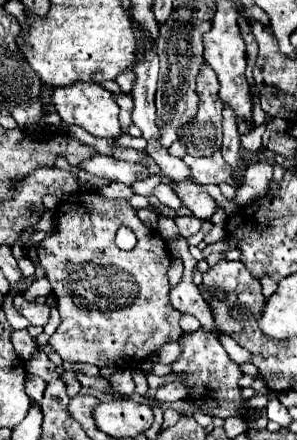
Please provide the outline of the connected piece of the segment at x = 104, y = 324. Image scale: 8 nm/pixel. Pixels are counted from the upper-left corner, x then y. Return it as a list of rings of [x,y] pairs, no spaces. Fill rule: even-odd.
[[[87,193],[87,201],[77,195],[77,209],[61,207],[57,215],[59,233],[47,233],[45,241],[39,247],[41,267],[45,269],[47,279],[51,281],[59,313],[61,325],[57,333],[51,335],[51,349],[67,363],[91,363],[99,369],[103,367],[121,367],[133,369],[151,353],[161,349],[169,341],[177,341],[183,335],[179,325],[181,311],[177,311],[169,301],[169,281],[167,267],[171,263],[171,255],[167,253],[167,245],[163,237],[157,237],[157,231],[145,227],[127,199],[109,201],[99,193]],[[125,225],[137,235],[137,245],[133,251],[121,251],[115,245],[117,229]]]

